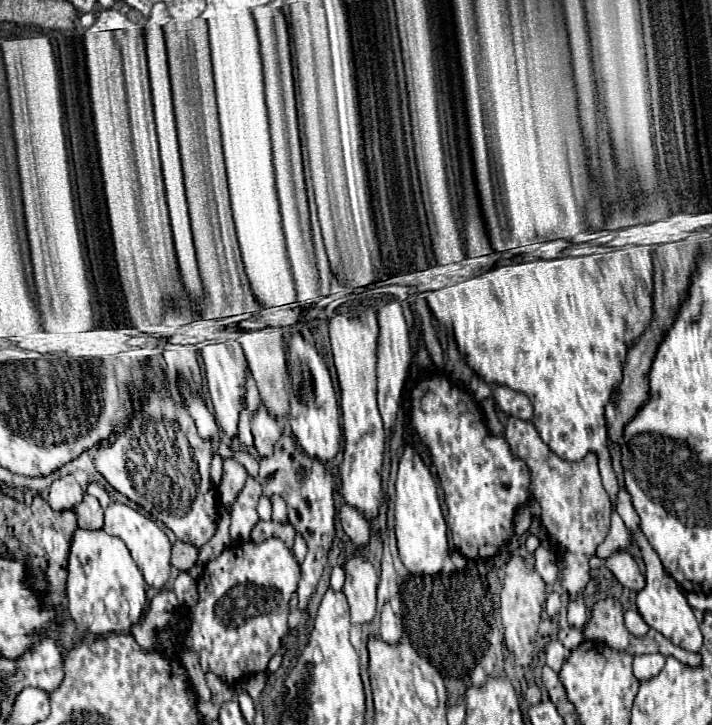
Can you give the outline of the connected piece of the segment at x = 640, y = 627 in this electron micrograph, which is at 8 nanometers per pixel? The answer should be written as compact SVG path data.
M630 609L630 611L626 611L624 613L624 619L626 619L626 627L628 627L628 631L630 633L634 633L634 635L646 635L646 631L650 629L646 623L644 623L644 619L642 619L642 615L638 613L638 611L634 611L634 609Z

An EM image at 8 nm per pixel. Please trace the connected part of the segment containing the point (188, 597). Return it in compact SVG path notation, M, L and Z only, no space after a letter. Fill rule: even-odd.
M180 573L174 581L174 593L182 607L194 607L198 603L198 591L196 591L196 579L192 579L188 573Z

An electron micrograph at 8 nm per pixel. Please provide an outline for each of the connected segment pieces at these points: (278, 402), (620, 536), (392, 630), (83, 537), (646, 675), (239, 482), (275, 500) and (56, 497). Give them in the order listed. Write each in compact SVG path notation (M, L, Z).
M258 329L258 331L248 331L240 339L244 355L248 359L248 367L256 379L256 385L260 389L262 403L266 405L268 413L274 417L284 417L288 413L288 393L286 393L286 351L284 351L284 337L282 329Z
M614 511L612 513L612 527L608 537L602 541L602 545L596 551L596 557L600 557L602 561L606 561L606 557L618 549L628 549L632 543L636 543L634 533L630 533L630 529L624 525L624 521L620 519L620 515Z
M386 603L382 609L382 639L390 645L398 645L398 641L402 639L402 619L394 615L392 607Z
M76 529L68 557L68 613L80 631L92 635L128 633L146 613L146 581L124 541L106 531Z
M636 655L634 657L634 675L638 681L652 679L664 667L662 655Z
M234 457L224 459L224 481L218 487L222 509L228 509L236 501L238 493L242 491L244 483L246 483L246 477L248 477L246 469Z
M270 497L270 501L272 501L272 519L280 521L280 523L286 523L288 521L286 503L282 501L282 497Z
M72 475L60 477L50 485L50 495L48 495L48 503L54 511L66 511L72 509L74 505L78 505L82 501L82 487L76 483L76 479Z

